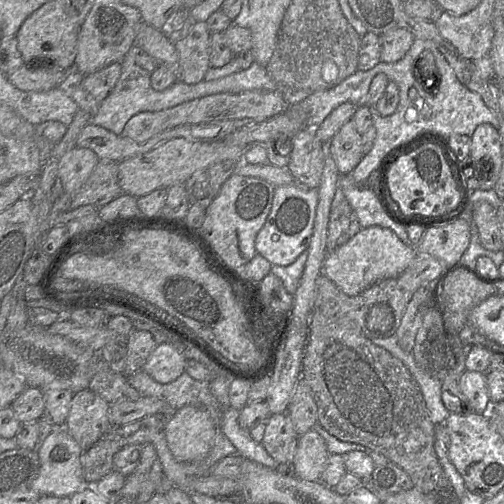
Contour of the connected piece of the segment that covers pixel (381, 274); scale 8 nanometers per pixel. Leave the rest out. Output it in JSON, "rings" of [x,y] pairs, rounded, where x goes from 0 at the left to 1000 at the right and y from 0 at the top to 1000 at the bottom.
{"rings":[[[742,446],[718,452],[687,482],[657,496],[643,518],[639,544],[685,583],[704,587],[754,556],[794,546],[827,508],[825,492],[798,480],[776,454]]]}

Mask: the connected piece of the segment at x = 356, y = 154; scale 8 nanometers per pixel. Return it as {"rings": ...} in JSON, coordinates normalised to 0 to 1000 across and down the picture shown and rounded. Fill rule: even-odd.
{"rings":[[[698,236],[655,278],[655,304],[675,347],[694,347],[720,312],[716,266]]]}

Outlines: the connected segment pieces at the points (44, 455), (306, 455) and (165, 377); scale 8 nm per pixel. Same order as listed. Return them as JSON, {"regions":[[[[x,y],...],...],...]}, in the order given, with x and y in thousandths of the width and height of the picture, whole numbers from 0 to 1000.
{"regions":[[[[109,847],[73,887],[77,933],[58,970],[81,984],[139,986],[171,964],[161,923],[163,889],[129,847]]],[[[621,851],[593,865],[581,923],[587,944],[607,954],[637,954],[653,897],[643,871]]],[[[312,683],[284,726],[306,754],[331,762],[349,754],[369,732],[369,710],[339,683]]]]}

